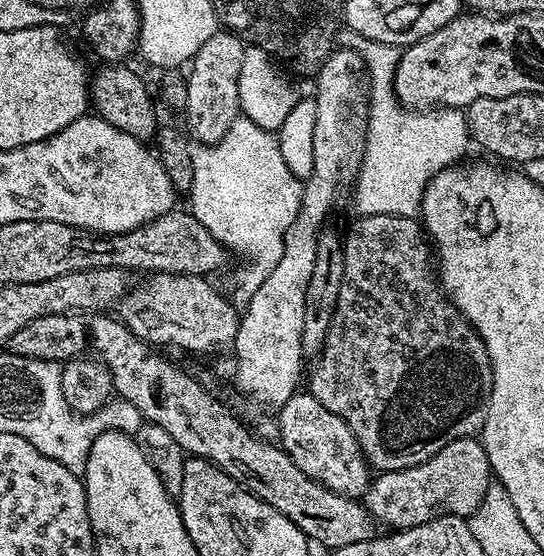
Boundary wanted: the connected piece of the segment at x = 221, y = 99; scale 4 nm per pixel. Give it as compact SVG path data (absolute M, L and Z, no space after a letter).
M224 28L218 29L217 33L211 36L211 40L207 40L203 48L199 48L188 67L190 70L185 78L183 107L186 122L184 125L198 143L213 146L223 140L223 136L227 136L227 128L231 128L233 121L241 114L239 72L243 69L245 47L246 43L238 35Z

